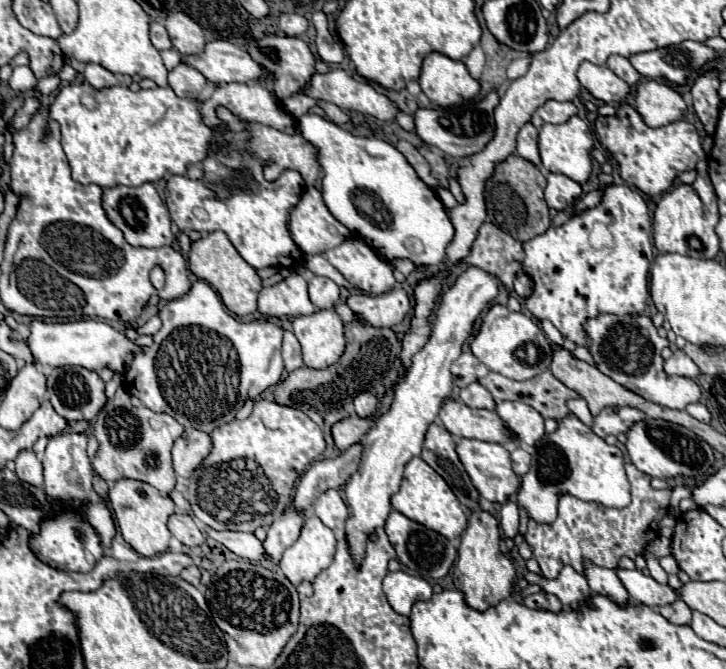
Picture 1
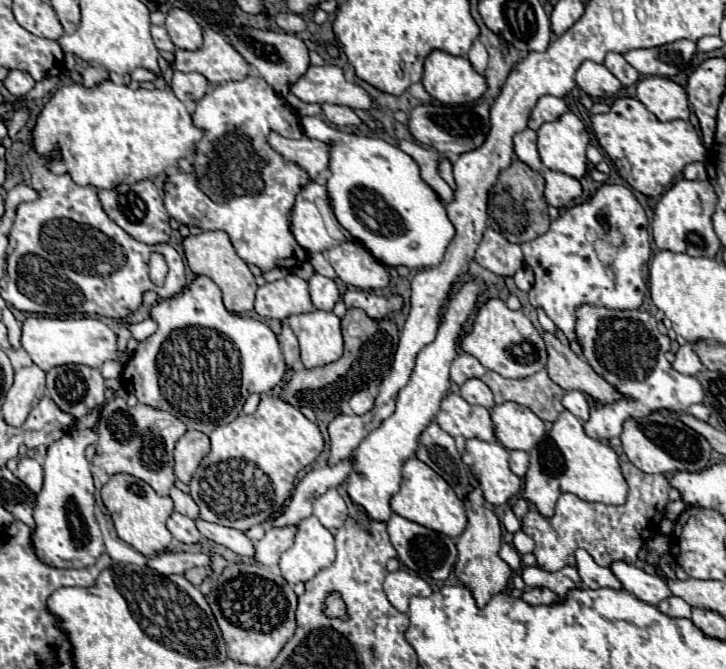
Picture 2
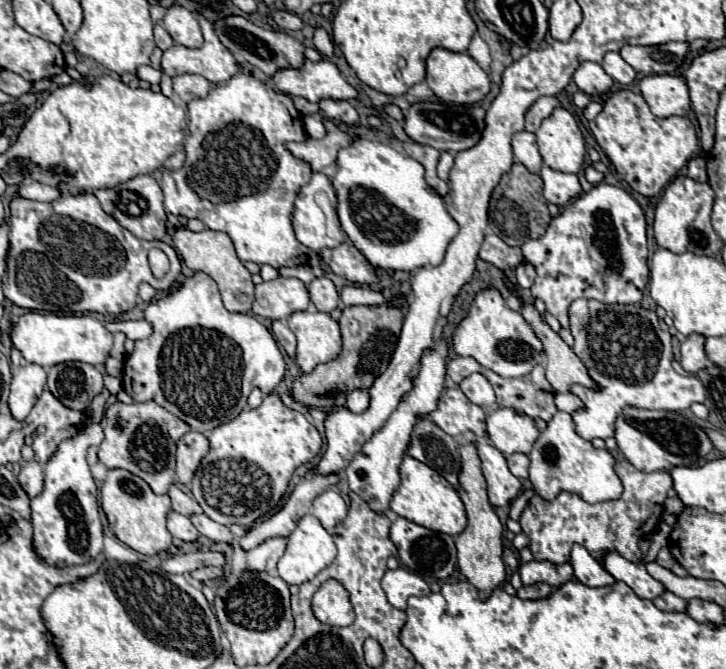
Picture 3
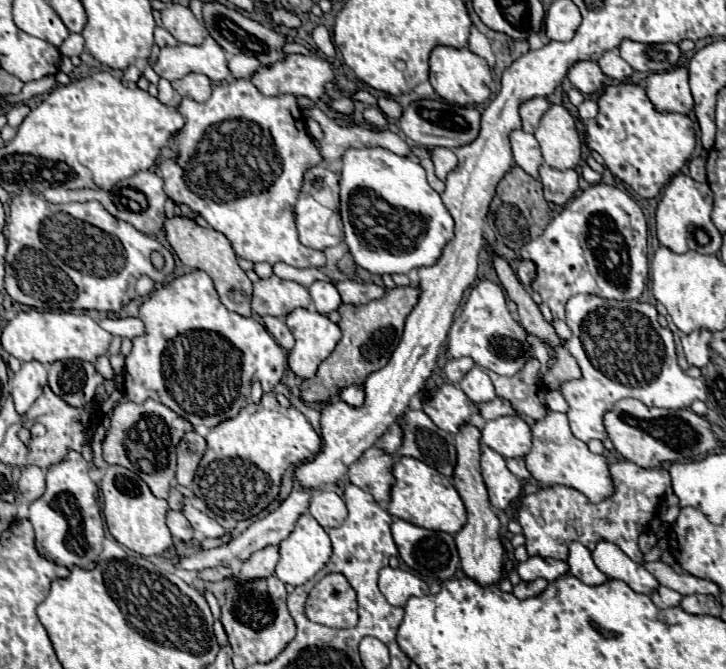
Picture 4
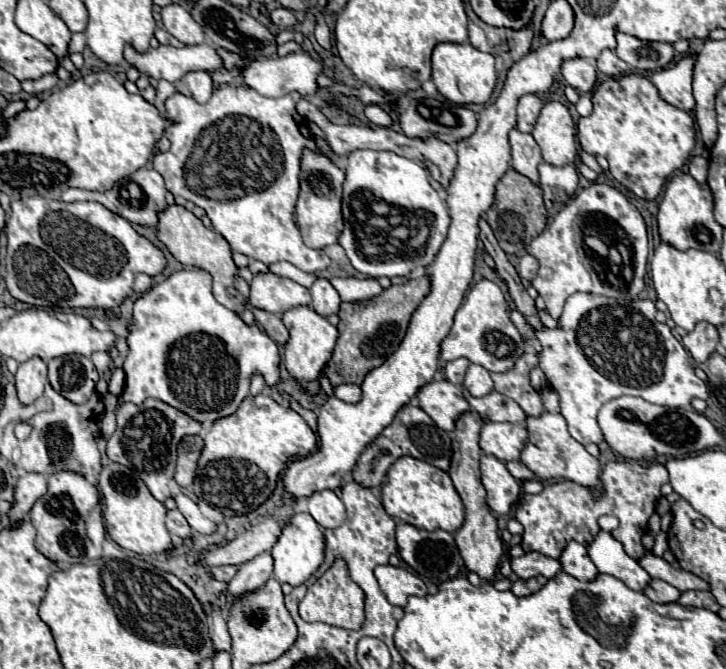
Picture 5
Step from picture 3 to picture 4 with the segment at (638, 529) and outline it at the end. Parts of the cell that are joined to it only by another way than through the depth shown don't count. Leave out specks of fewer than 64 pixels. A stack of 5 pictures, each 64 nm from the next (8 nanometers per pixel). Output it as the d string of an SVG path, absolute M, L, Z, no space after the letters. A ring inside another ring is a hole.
M622 460L610 464L610 476L614 484L614 494L606 500L592 504L570 486L554 484L550 488L540 488L536 494L526 494L518 506L518 522L526 536L526 550L530 556L566 560L570 542L578 540L588 550L594 550L596 542L608 540L622 548L622 552L634 562L644 562L644 554L638 548L638 536L646 532L648 522L656 516L658 506L664 498L664 490L670 486L670 474L666 468L638 468L634 462Z

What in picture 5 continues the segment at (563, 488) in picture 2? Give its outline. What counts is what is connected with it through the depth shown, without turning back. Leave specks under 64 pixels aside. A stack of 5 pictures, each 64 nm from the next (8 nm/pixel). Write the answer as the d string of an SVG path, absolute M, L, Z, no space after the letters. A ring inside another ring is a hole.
M542 412L540 416L526 416L524 422L526 430L528 430L528 442L522 448L522 456L520 460L542 480L572 480L576 484L588 486L592 488L594 496L600 496L600 462L598 458L590 456L584 446L580 442L576 442L566 428L566 420L562 414L550 414L550 412Z

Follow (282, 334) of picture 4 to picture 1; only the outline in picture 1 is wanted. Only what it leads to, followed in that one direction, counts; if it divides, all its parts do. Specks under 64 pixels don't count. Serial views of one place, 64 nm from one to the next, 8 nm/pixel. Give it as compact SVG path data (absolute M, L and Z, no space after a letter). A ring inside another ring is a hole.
M286 330L284 332L284 346L282 346L282 358L284 358L284 364L286 364L286 370L292 372L300 366L304 366L302 362L302 354L300 354L300 344L294 336L292 330Z

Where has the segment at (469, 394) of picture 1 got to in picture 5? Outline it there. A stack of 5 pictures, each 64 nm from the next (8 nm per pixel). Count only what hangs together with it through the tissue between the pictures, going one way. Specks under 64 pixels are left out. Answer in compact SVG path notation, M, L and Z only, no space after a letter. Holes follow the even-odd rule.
M470 364L468 372L466 372L466 380L464 380L464 386L470 390L472 396L486 396L494 386L492 386L492 378L490 378L490 372L478 364Z

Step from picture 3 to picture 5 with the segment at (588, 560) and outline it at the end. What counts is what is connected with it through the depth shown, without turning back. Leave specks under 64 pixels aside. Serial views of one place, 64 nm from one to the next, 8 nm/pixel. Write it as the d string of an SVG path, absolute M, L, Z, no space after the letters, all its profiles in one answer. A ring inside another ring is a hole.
M574 540L562 550L562 556L558 560L562 564L562 570L578 580L594 580L598 574L596 566L588 558L586 548Z

